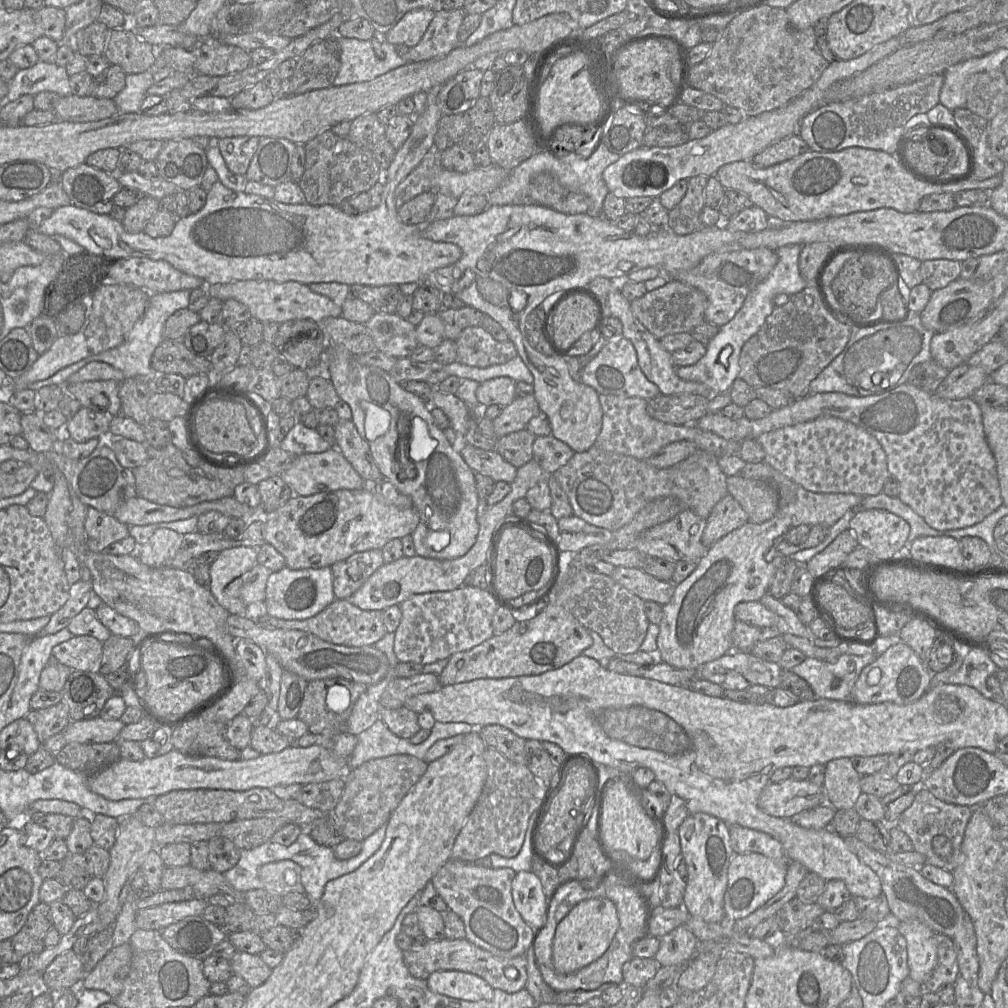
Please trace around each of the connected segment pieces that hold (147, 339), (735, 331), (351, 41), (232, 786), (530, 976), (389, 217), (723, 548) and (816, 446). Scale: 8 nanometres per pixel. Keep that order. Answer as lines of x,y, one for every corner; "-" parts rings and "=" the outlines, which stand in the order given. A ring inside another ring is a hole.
178,290
171,292
150,293
148,303
143,316
134,324
124,341
109,350
99,354
86,357
72,365
69,365
51,377
37,381
29,385
28,389
37,391
48,385
65,385
70,375
91,362
102,362
111,365
113,368
120,370
126,378
152,378
151,357
163,338
163,328
166,320
177,310
188,307
189,304
188,290
=
792,244
775,250
778,262
769,276
759,283
746,297
743,306
732,320
719,328
719,332
706,344
706,354
695,364
677,366
676,373
683,380
701,382
715,393
726,393
740,372
739,359
744,344
763,326
766,318
776,308
775,298
779,294
792,296
808,286
801,276
799,259
802,245
=
333,36
341,48
341,67
333,82
334,86
370,81
391,70
404,66
408,59
400,57
394,45
380,36
384,59
379,59
370,40
=
292,743
280,752
260,754
254,759
225,760
194,756
172,749
157,757
132,761
120,757
116,762
87,777
88,788
109,800
156,798
180,789
223,789
245,791
289,784
308,784
343,779
348,775
348,760
321,744
300,747
=
531,945
526,952
527,958
527,983
526,983
526,990
532,995
534,1000
537,1003
553,1003
553,1004
560,1004
560,1005
581,1005
585,1004
588,1000
600,997
602,992
609,988
612,985
618,985
614,983
605,983
601,985
599,988
591,991
583,991
583,990
576,990
576,991
561,991
561,990
554,990
551,988
542,978
540,970
537,965
536,956
534,953
534,947
=
442,85
426,92
426,106
423,112
413,116
411,133
403,145
396,150
389,167
384,171
382,181
384,192
378,206
370,210
350,215
336,205
284,204
256,194
237,192
225,187
217,180
207,192
205,205
197,212
177,218
170,235
151,237
143,231
127,232
121,222
108,214
98,214
68,204
54,210
37,228
48,236
62,235
84,248
84,251
103,256
109,260
128,257
146,257
151,260
165,260
183,273
198,277
205,285
224,284
243,280
288,282
303,284
339,282
349,286
354,284
383,286
420,283
427,276
442,267
457,262
461,248
445,241
434,241
422,233
422,225
407,225
398,215
397,186
434,149
434,138
442,113
437,104
=
777,514
760,524
748,521
728,533
697,561
696,569
675,585
671,600
662,606
657,646
661,661
689,669
734,651
732,633
734,609
740,602
760,601
786,557
778,553
774,541
791,528
788,518
=
819,417
809,422
786,426
764,433
756,441
765,451
763,462
808,491
875,496
883,491
884,483
890,476
886,454
877,439
861,427
840,418

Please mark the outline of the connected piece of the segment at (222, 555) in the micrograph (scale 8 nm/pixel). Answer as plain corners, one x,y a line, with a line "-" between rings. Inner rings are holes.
234,547
219,552
217,559
210,564
211,585
210,592
217,602
232,615
247,614
247,606
241,599
240,589
243,575
258,563
258,550
253,547

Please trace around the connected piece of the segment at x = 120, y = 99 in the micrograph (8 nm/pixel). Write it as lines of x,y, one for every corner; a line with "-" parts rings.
164,66
155,71
145,71
138,74
127,74
125,87
114,97
119,113
140,113
141,104
147,95
147,90
158,81
161,81
175,71

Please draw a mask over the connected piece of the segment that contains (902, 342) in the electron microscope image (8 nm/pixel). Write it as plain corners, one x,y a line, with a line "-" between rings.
908,313
901,321
855,330
844,350
810,383
809,394
840,392
851,396
879,395
907,383
913,367
932,360
930,342
934,333
926,329
919,313

